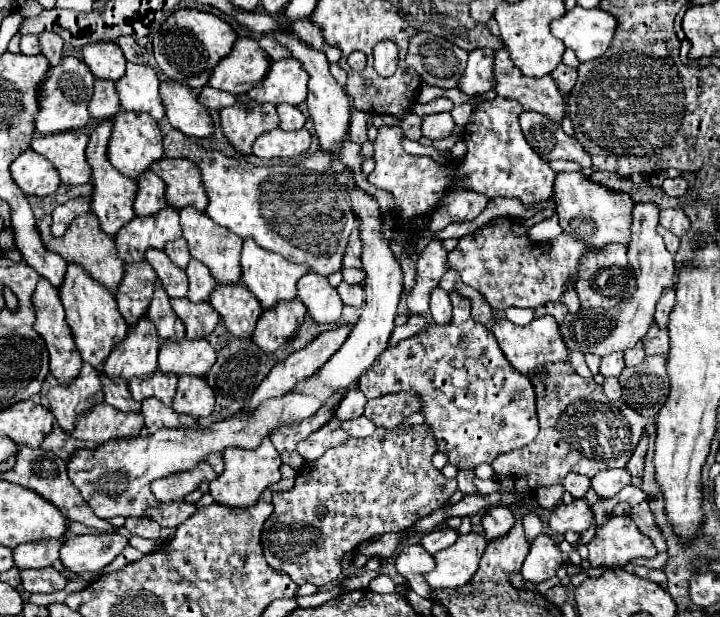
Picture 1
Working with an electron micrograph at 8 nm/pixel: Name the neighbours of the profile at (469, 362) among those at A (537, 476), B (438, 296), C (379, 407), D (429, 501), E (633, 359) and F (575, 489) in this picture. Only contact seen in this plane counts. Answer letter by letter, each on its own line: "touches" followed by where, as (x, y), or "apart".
A: touches (537, 420)
B: touches (451, 311)
C: touches (400, 391)
D: touches (432, 435)
E: apart
F: apart

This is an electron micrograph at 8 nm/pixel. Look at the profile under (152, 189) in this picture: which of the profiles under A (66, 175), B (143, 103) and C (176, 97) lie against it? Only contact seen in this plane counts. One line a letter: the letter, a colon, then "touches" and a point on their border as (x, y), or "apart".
A: apart
B: apart
C: apart

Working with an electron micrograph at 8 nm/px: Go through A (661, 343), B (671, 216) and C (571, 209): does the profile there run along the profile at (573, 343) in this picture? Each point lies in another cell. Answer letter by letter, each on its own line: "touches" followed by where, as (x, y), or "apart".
A: touches (648, 330)
B: touches (658, 217)
C: touches (631, 225)

